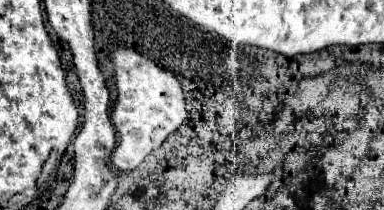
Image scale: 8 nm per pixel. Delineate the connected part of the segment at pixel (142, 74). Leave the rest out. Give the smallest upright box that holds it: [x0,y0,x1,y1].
[110,47,184,171]

